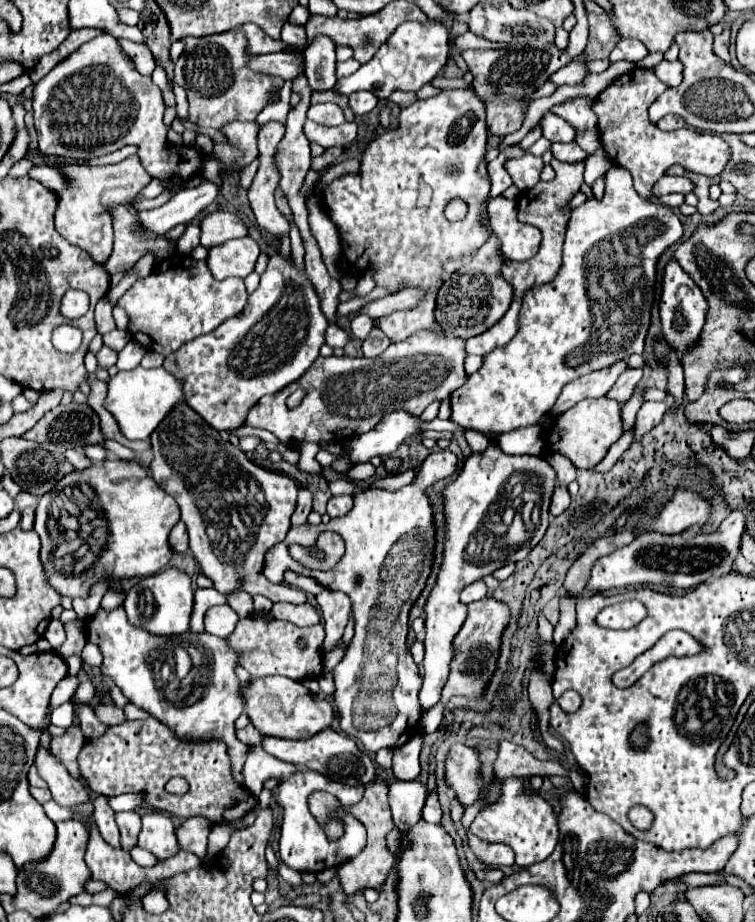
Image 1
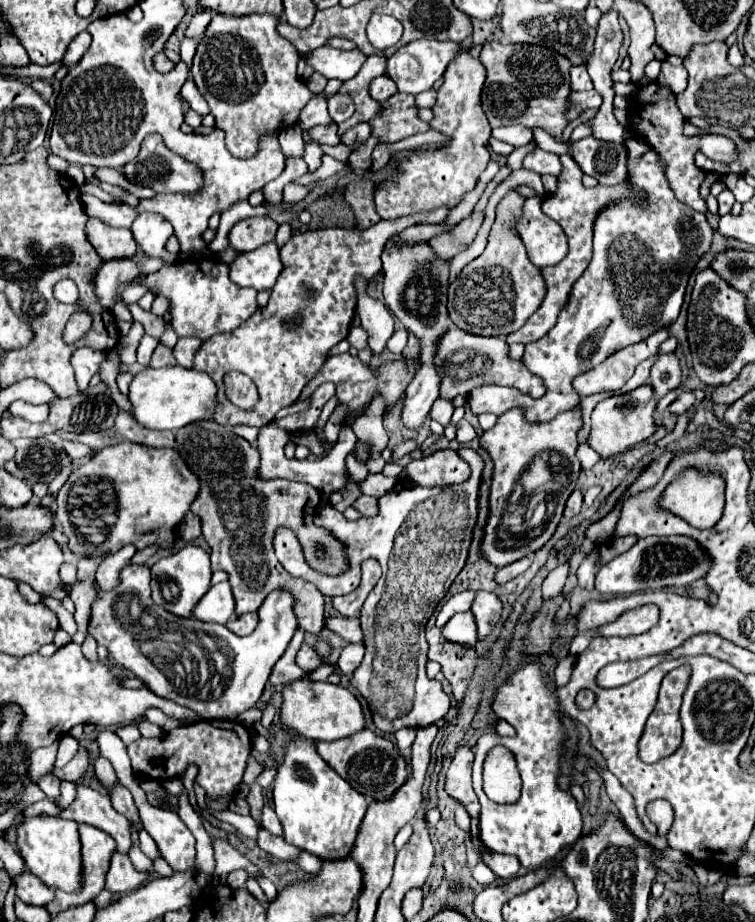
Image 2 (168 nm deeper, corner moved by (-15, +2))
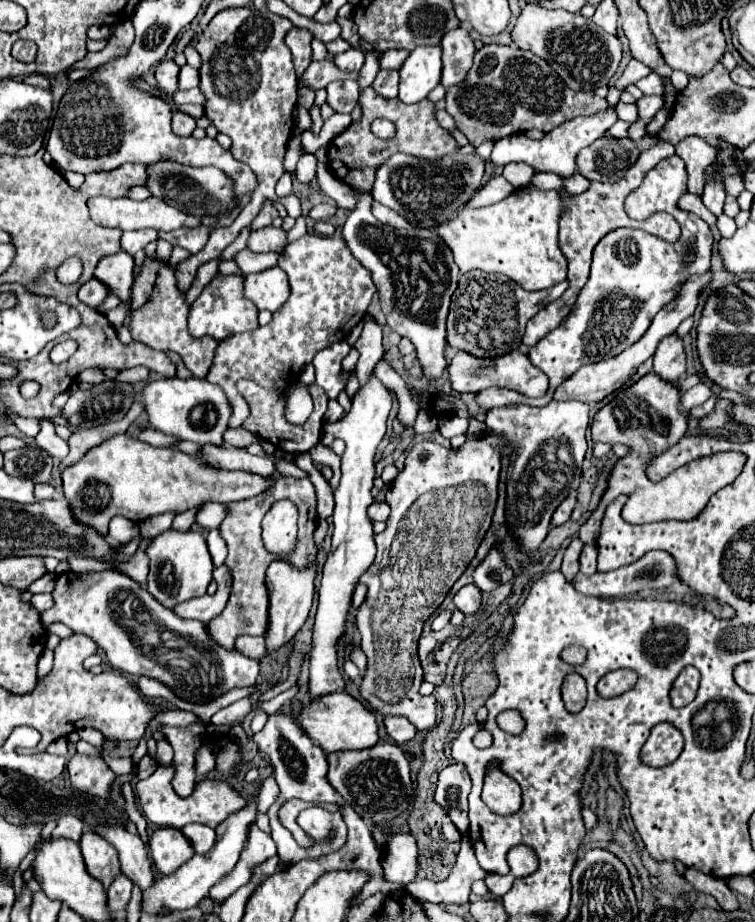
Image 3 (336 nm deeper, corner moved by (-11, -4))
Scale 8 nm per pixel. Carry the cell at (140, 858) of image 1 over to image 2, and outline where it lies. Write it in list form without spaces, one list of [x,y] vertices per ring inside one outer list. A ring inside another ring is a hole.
[[[142,829],[140,831],[140,849],[152,859],[152,861],[156,861],[156,859],[160,859],[162,855],[160,855],[160,851],[158,851],[158,845],[154,843],[154,839]]]

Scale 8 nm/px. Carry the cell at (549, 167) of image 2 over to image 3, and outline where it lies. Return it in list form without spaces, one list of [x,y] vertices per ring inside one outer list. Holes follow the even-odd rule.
[[[510,163],[504,167],[502,175],[514,185],[514,187],[524,187],[530,183],[530,179],[534,177],[534,169],[526,163]]]

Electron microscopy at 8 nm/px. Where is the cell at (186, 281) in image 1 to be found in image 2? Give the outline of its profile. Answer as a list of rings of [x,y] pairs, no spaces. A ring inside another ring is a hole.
[[[218,257],[180,259],[168,267],[162,267],[156,273],[122,283],[118,287],[118,293],[124,293],[124,289],[134,283],[146,287],[148,291],[156,291],[156,295],[168,301],[170,323],[178,337],[198,337],[206,341],[212,335],[234,331],[258,309],[258,291],[234,285],[228,277],[228,265]]]

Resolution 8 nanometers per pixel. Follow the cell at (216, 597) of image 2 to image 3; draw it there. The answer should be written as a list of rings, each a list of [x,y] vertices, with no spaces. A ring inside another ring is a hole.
[[[226,565],[218,567],[216,573],[220,573],[220,585],[214,595],[202,595],[198,599],[186,601],[182,605],[176,605],[172,611],[182,619],[196,619],[202,623],[208,623],[208,619],[214,619],[220,613],[220,609],[224,609],[224,603],[228,601],[230,583],[232,583]]]

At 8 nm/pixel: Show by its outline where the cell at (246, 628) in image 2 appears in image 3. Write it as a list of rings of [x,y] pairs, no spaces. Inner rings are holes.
[[[244,635],[242,639],[236,641],[236,649],[250,659],[262,659],[266,655],[266,641],[264,641],[264,637]]]

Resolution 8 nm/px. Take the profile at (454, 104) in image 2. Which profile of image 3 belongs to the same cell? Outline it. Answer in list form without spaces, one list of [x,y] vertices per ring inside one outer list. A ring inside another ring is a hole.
[[[464,25],[448,31],[442,37],[442,85],[450,87],[464,81],[464,75],[472,67],[474,57],[474,43],[468,35],[468,29]]]

